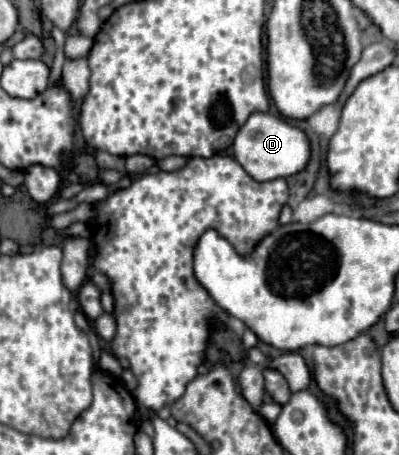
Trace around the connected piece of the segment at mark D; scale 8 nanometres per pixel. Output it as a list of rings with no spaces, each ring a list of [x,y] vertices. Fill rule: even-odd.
[[[254,112],[248,118],[248,122],[238,130],[234,144],[232,144],[232,152],[238,164],[254,180],[264,182],[264,180],[274,180],[274,178],[288,178],[304,170],[304,166],[310,160],[310,142],[300,128],[288,124],[284,118]]]

